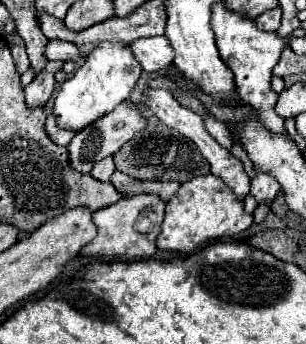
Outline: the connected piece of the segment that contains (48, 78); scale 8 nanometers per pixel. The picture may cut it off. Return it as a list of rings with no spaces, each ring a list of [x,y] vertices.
[[[48,61],[46,69],[24,89],[24,99],[26,99],[26,107],[28,109],[36,109],[36,107],[44,107],[46,101],[50,99],[52,91],[54,91],[54,73],[58,69],[62,69],[64,63],[58,61]]]

